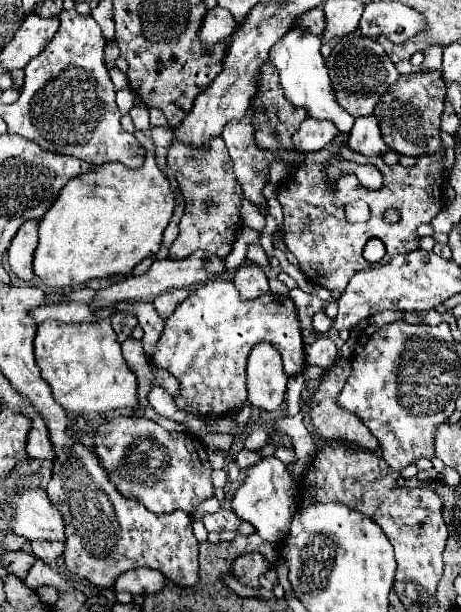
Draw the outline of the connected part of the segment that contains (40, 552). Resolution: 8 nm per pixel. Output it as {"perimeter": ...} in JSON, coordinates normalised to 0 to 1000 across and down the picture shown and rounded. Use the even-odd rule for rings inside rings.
{"perimeter":[[[67,884],[67,904],[98,920],[115,920],[124,910],[132,910],[137,897],[141,887],[128,884]]]}

